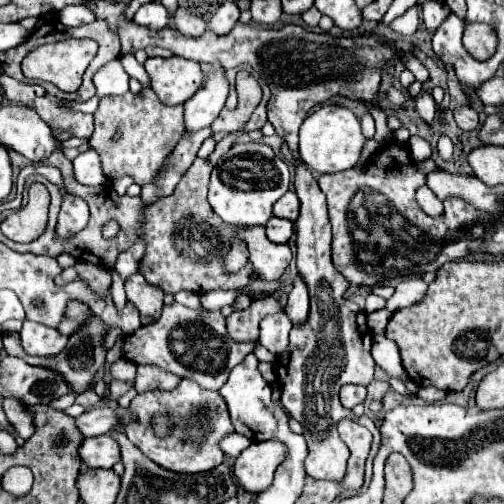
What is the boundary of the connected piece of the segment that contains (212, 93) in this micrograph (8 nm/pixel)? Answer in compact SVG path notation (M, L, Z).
M215 67L207 73L201 89L185 103L185 129L209 127L225 107L229 83L223 67Z

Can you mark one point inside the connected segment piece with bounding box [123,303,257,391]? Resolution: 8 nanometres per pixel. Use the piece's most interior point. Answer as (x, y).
(183, 341)

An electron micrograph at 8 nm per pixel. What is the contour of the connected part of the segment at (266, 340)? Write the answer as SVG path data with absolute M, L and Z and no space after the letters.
M283 311L273 317L265 317L265 321L261 321L259 343L267 347L271 353L281 355L289 345L289 329L291 329L291 323Z

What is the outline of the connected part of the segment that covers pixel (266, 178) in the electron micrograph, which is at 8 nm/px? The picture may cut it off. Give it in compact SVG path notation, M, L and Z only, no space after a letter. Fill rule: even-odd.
M237 143L217 163L211 173L209 203L213 211L227 223L237 227L265 225L273 213L273 203L289 189L289 169L269 145L263 143Z

